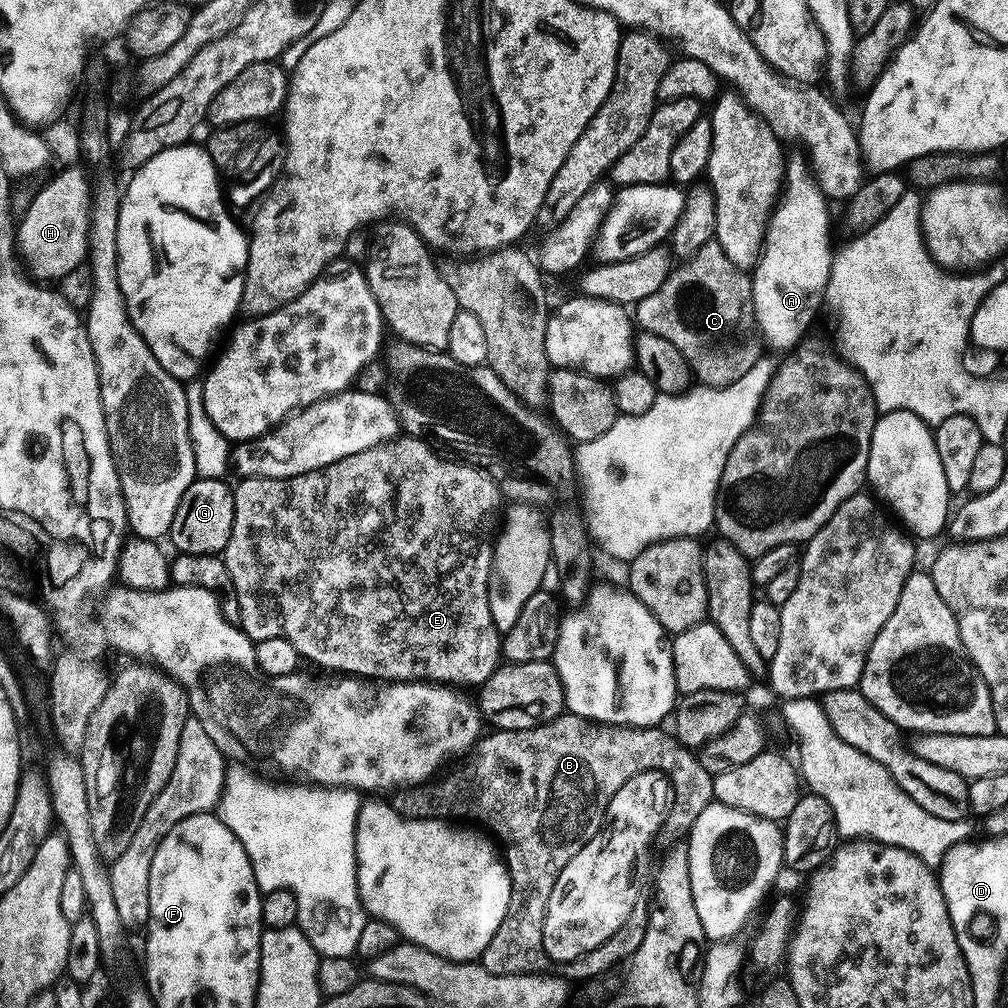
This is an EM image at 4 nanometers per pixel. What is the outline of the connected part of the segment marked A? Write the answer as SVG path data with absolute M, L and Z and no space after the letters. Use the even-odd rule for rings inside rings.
M796 176L787 181L786 195L769 221L767 243L752 276L756 327L763 343L777 348L780 354L795 349L805 339L804 331L811 326L820 299L825 299L828 275L832 272L834 250L828 246L829 201L816 187L815 179L807 179Z

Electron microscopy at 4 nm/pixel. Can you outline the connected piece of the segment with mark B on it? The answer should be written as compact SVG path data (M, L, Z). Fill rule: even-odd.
M562 714L558 718L554 718L548 724L539 724L538 726L534 726L530 730L520 730L519 732L502 732L499 730L489 731L489 736L484 736L475 741L474 747L467 753L466 758L468 760L461 759L459 763L460 765L457 768L452 768L449 770L445 776L437 775L435 778L437 780L432 780L429 784L420 784L424 782L412 782L407 786L400 786L395 789L391 793L390 803L392 805L392 809L396 811L400 816L405 816L408 820L430 820L433 818L460 818L456 816L469 816L472 820L481 820L482 823L485 824L483 827L485 829L493 828L494 831L497 832L498 835L501 836L502 839L505 840L504 848L502 844L502 856L506 861L508 866L508 877L510 878L510 882L512 883L512 897L510 898L510 902L508 903L508 909L506 910L506 914L502 918L502 926L498 926L498 930L494 934L494 938L490 938L490 942L486 946L486 950L484 951L484 955L482 957L482 963L486 970L490 970L490 974L494 974L495 976L527 976L529 974L544 974L549 971L548 967L553 967L554 962L549 956L546 954L546 950L544 949L544 919L546 918L546 910L548 909L548 903L550 902L550 894L554 890L554 882L558 882L558 874L562 871L562 869L566 866L566 862L570 862L570 858L574 858L574 854L578 854L578 850L582 850L582 846L586 846L586 842L590 840L590 838L594 838L594 834L598 834L598 830L604 825L604 815L606 814L606 810L610 806L610 798L614 798L614 794L618 794L618 786L622 786L622 782L630 782L630 778L634 778L634 774L638 774L639 772L645 772L646 770L654 770L655 772L665 773L669 780L672 781L672 790L673 793L677 797L680 796L684 799L684 820L685 825L692 825L694 821L698 818L698 814L702 814L702 810L706 810L706 806L708 804L713 803L714 797L712 795L712 778L713 773L707 772L702 766L702 762L700 761L699 755L693 749L684 747L683 744L680 743L679 740L676 739L675 735L670 735L663 733L662 730L658 726L653 726L651 728L631 728L629 724L600 724L597 720L587 720L586 718L582 718L581 716L574 716L571 714Z

